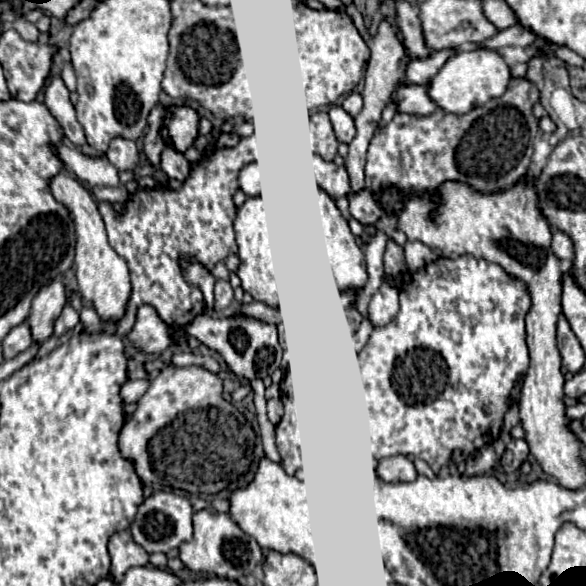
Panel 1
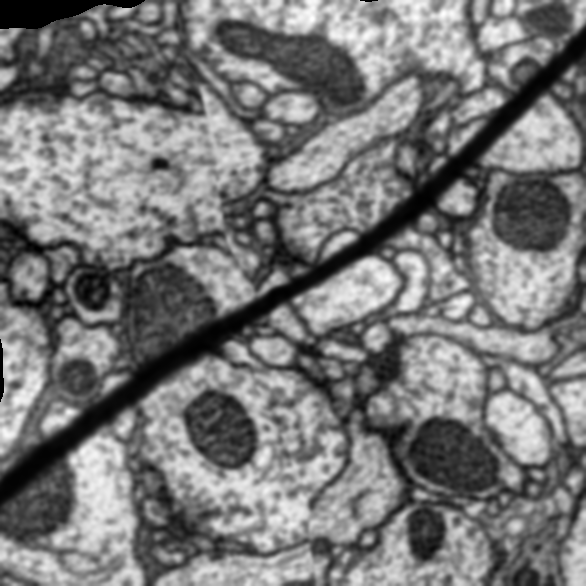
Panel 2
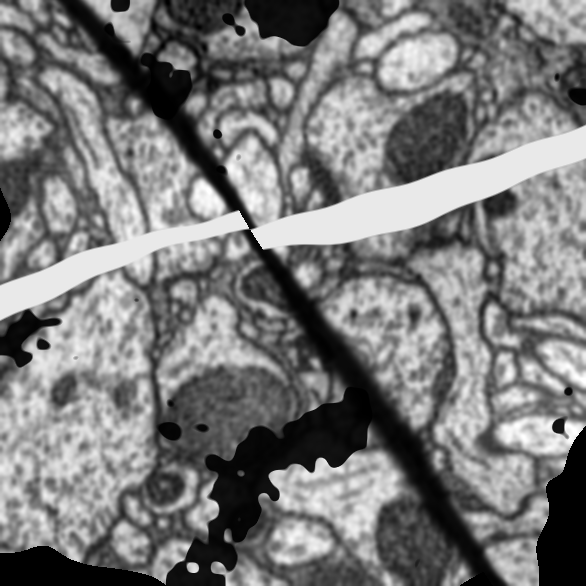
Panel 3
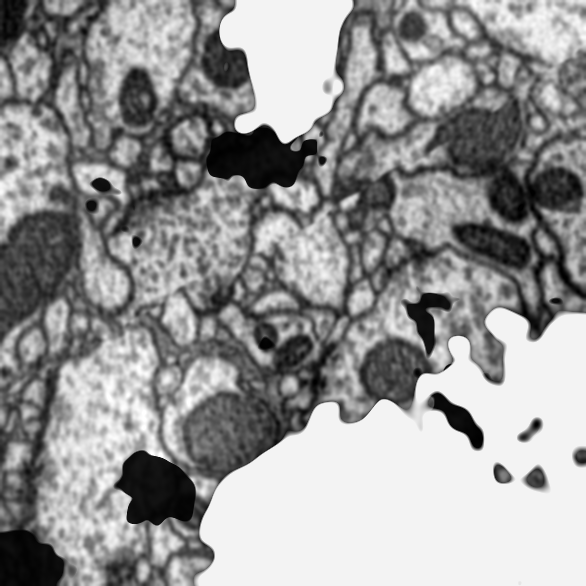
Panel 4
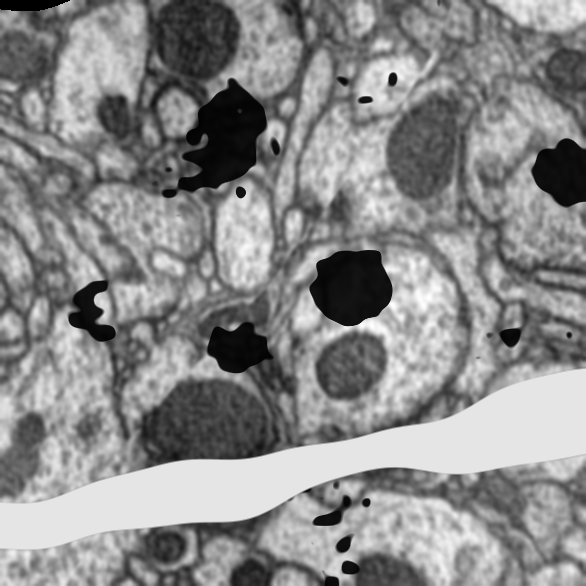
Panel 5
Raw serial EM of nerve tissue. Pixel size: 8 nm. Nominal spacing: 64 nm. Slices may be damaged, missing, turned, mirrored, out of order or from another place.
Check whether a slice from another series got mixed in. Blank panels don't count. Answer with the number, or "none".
none

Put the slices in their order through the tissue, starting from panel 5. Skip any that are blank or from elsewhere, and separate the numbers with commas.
5, 3, 2, 1, 4

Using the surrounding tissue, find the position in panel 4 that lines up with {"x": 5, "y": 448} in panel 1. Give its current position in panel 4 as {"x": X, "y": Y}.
{"x": 53, "y": 433}

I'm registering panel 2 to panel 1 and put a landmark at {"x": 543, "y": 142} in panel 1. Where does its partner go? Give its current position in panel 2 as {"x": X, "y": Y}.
{"x": 473, "y": 509}

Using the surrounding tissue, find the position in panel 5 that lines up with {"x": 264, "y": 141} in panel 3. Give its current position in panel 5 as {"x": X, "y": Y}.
{"x": 258, "y": 187}

